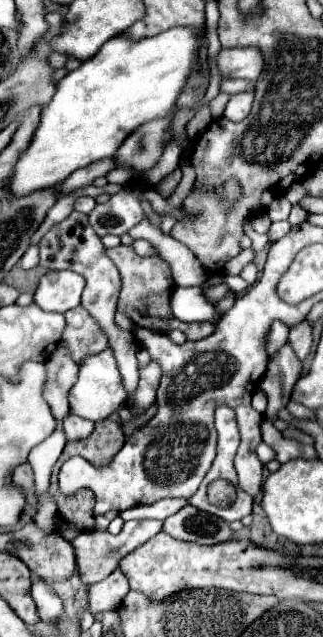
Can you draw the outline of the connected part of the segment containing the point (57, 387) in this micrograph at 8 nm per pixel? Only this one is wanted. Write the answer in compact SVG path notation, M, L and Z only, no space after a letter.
M59 343L47 359L47 383L43 389L43 399L51 405L51 411L57 419L69 415L67 393L75 383L79 365L71 359L67 347Z

